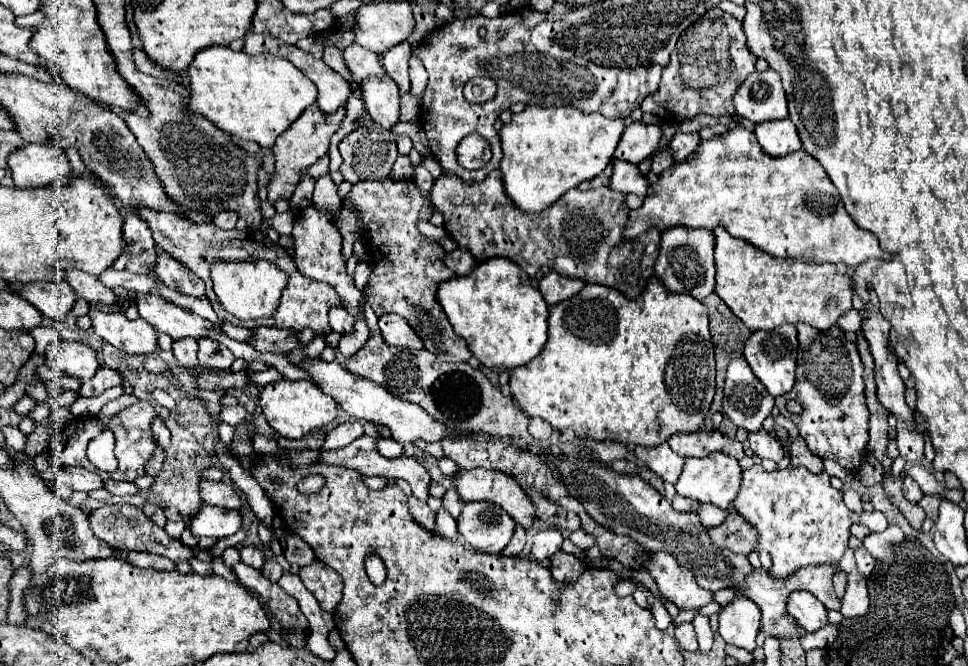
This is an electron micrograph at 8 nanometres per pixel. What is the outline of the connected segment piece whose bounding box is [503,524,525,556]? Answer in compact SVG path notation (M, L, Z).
M517 524L515 534L513 534L511 542L505 546L503 554L505 554L505 556L517 556L517 554L519 554L523 548L525 548L525 528Z

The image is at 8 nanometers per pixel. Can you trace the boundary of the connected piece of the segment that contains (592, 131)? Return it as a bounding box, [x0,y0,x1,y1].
[499,106,623,214]

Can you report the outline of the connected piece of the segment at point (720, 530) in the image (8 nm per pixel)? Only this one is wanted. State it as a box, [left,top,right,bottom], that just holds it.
[709,508,757,556]

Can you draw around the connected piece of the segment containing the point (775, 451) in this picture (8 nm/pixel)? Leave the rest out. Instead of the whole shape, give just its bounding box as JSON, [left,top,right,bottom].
[749,430,785,462]

